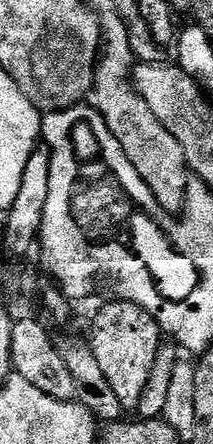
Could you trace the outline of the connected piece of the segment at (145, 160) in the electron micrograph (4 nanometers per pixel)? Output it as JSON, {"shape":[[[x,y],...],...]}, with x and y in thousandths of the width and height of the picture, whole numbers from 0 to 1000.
{"shape":[[[577,63],[540,65],[526,79],[493,81],[488,142],[465,144],[441,160],[432,234],[526,295],[526,304],[545,304],[545,322],[582,331],[601,367],[648,387],[648,403],[695,417],[732,457],[751,457],[779,480],[831,484],[869,466],[883,405],[864,331],[826,322],[826,304],[808,304],[789,286],[770,286],[770,277],[751,277],[751,268],[714,259],[714,241],[695,241],[695,232],[676,232],[662,214],[629,203],[620,158],[638,135],[610,122],[601,74]]]}

